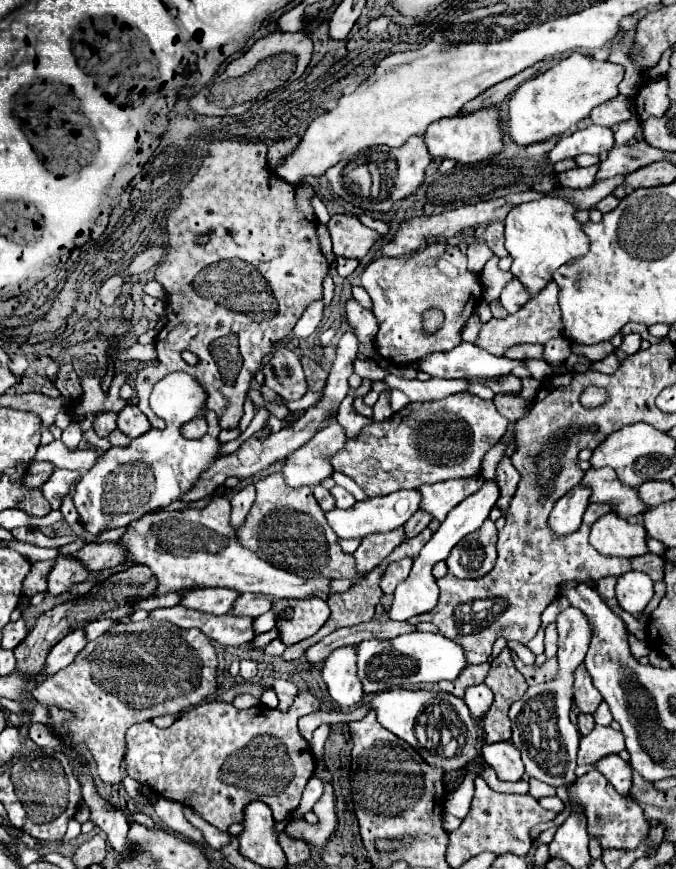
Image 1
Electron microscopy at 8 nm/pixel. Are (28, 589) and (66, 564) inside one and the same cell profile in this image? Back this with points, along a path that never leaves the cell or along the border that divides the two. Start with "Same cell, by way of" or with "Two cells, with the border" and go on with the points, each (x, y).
Two cells, with the border (47, 591), (47, 578), (50, 574), (50, 571), (52, 570), (53, 564), (55, 564), (55, 560)

